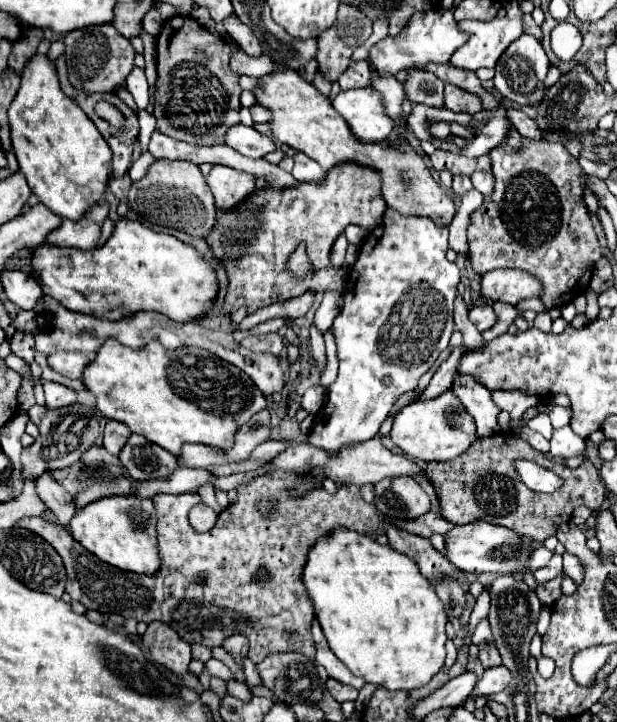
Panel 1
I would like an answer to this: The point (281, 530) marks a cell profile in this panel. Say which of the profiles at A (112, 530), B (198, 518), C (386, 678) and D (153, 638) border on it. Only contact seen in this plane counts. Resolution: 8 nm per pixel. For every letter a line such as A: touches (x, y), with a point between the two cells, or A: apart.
A: touches (118, 567)
B: touches (191, 524)
C: touches (307, 560)
D: touches (173, 629)

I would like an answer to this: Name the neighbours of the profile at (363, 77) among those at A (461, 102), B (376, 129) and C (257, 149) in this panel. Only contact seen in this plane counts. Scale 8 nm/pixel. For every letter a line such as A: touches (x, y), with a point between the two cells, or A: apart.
A: apart
B: touches (356, 88)
C: apart

